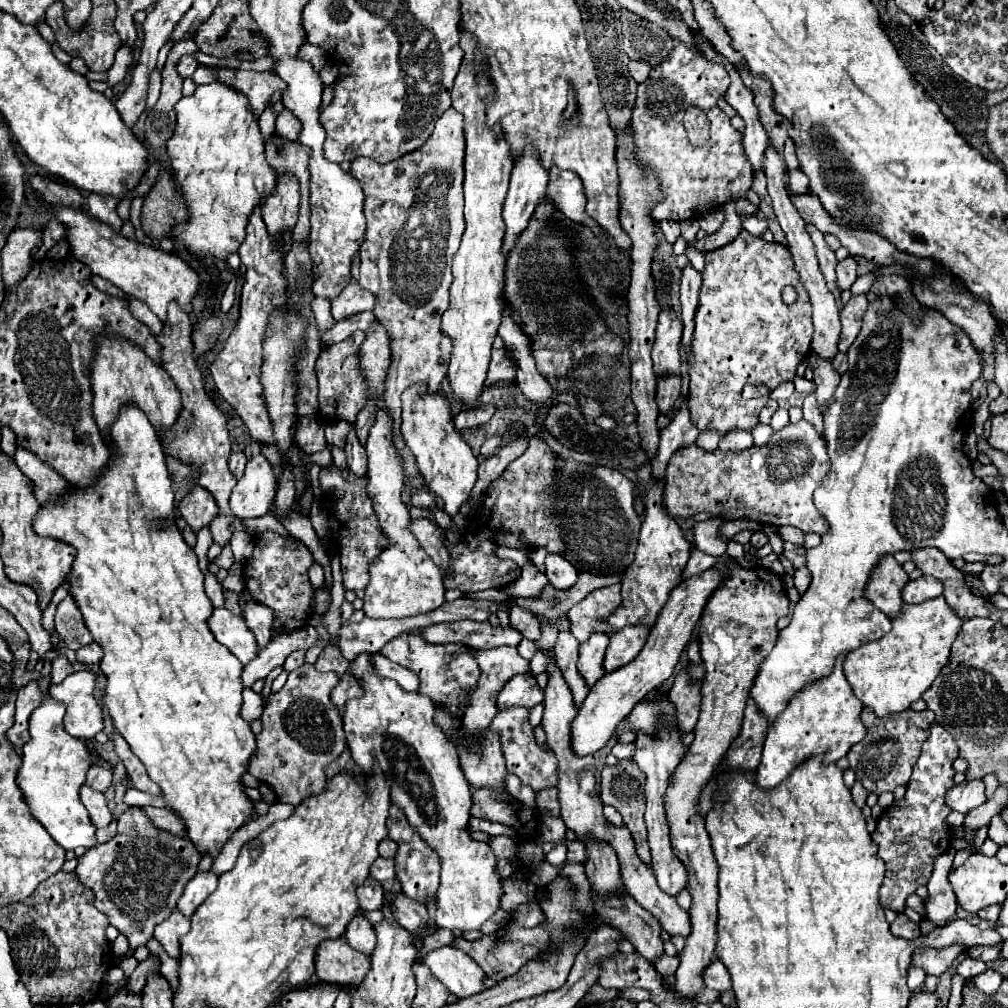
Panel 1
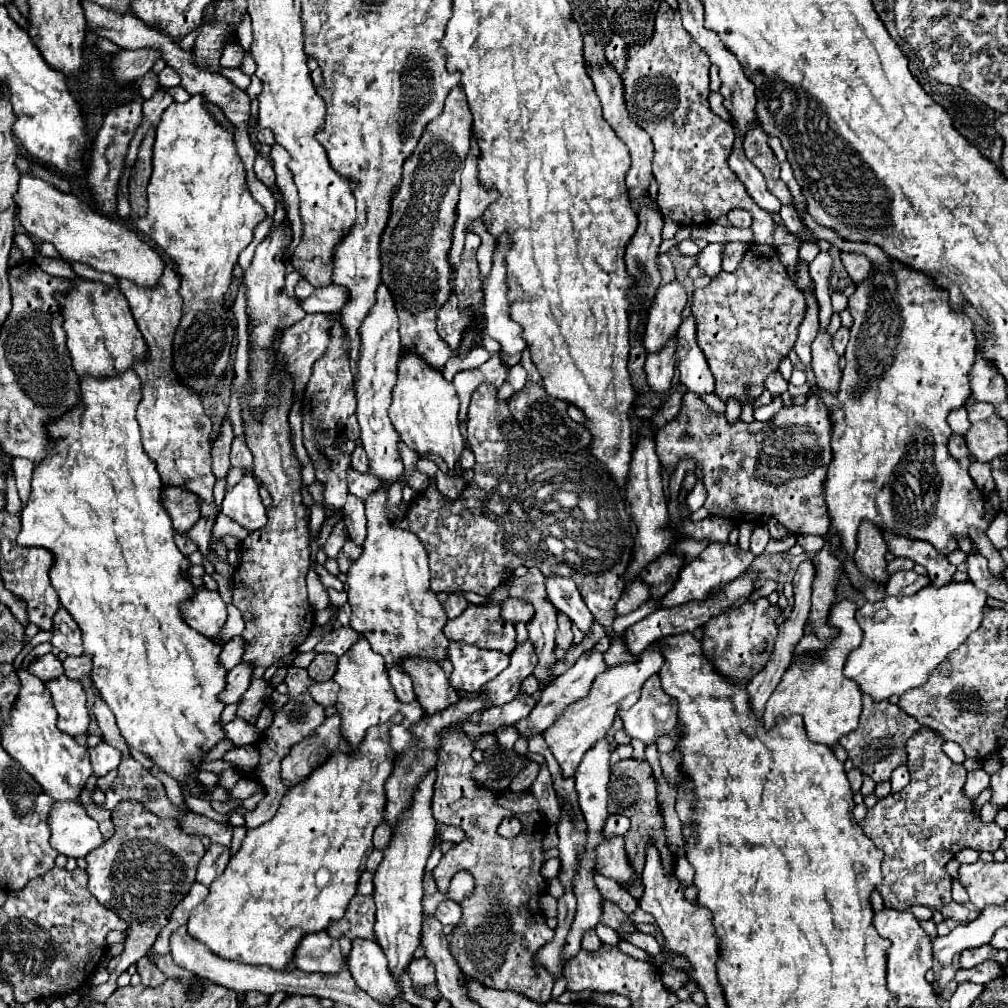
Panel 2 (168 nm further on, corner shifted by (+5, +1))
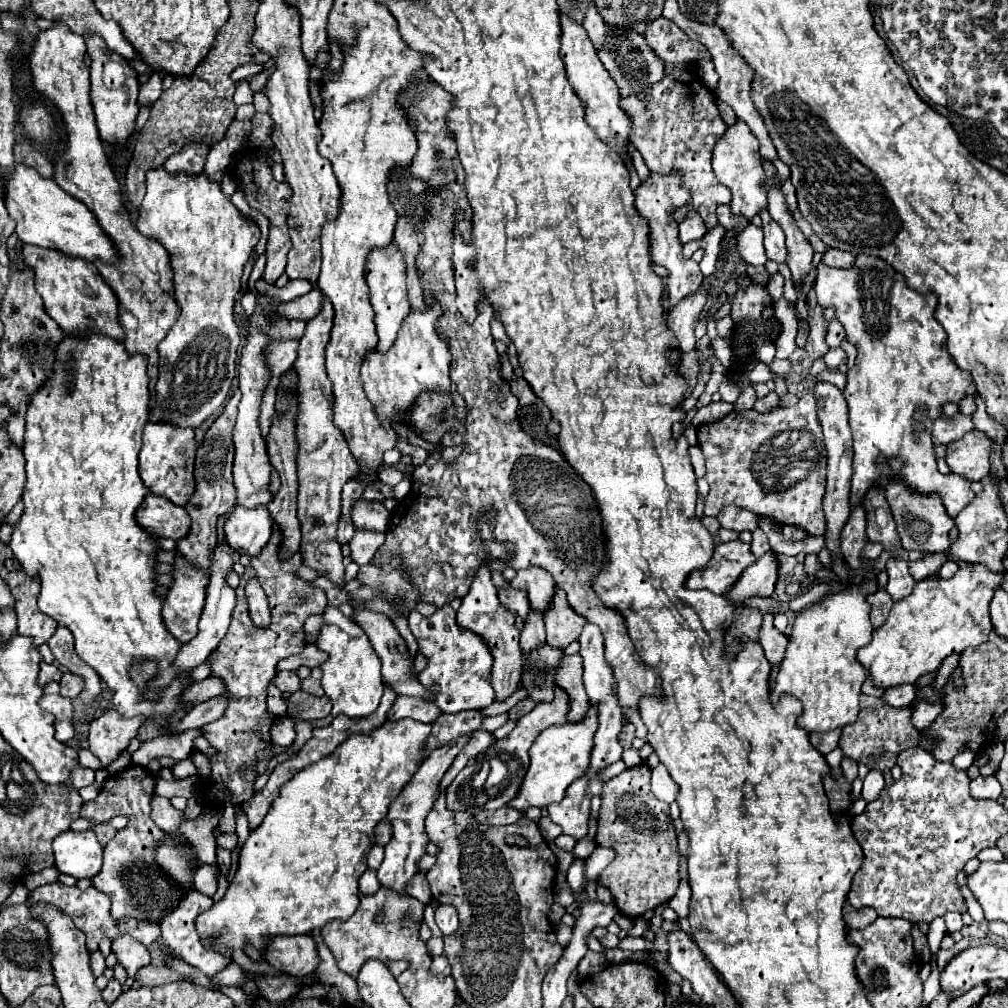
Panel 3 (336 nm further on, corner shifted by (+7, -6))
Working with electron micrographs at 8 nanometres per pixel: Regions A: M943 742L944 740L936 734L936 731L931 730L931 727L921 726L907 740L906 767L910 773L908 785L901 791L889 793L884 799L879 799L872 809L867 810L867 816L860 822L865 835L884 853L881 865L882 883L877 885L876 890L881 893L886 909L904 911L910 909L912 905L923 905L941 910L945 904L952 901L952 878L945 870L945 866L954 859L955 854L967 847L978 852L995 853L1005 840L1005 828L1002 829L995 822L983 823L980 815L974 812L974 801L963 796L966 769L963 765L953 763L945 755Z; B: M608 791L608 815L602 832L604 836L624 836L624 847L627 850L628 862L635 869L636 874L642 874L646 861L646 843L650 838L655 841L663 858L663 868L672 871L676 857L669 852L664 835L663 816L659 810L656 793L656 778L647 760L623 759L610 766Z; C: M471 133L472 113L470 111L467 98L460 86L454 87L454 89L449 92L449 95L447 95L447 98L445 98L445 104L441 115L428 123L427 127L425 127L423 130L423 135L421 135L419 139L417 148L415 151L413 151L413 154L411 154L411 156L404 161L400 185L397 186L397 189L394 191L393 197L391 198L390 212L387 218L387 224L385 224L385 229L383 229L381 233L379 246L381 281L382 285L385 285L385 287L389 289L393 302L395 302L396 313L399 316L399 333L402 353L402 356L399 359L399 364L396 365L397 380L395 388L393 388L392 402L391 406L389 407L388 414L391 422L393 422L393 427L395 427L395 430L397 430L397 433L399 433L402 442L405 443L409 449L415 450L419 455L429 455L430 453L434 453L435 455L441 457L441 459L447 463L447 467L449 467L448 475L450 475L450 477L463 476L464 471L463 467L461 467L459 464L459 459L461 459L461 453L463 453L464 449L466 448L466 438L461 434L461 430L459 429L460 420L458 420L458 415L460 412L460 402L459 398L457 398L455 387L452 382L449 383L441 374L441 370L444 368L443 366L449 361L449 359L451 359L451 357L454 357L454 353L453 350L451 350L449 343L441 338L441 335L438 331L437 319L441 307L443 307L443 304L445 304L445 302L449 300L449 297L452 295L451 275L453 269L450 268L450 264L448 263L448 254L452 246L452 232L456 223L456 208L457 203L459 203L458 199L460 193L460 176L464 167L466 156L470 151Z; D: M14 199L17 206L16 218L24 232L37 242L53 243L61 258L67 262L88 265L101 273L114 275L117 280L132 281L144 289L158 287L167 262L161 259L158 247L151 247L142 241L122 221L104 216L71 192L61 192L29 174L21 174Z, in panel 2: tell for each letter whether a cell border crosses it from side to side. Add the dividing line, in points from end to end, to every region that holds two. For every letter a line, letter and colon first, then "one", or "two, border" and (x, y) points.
A: one
B: two, border (608, 813), (620, 813), (629, 819), (629, 826), (624, 835)
C: two, border (402, 354), (412, 351), (418, 354), (430, 366), (440, 370)
D: one

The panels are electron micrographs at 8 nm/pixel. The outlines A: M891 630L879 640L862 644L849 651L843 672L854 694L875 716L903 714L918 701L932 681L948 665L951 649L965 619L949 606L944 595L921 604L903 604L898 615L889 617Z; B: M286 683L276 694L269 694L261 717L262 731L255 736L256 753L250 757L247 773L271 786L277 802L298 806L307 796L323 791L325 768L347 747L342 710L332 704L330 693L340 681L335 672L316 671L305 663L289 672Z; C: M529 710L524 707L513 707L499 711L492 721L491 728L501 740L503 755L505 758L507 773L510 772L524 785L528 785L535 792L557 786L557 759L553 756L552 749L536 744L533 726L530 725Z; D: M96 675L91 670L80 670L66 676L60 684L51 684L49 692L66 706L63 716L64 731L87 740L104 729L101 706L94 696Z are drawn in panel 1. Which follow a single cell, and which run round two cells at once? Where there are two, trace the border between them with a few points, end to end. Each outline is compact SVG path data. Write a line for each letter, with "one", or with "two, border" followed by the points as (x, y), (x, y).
A: one
B: one
C: one
D: one

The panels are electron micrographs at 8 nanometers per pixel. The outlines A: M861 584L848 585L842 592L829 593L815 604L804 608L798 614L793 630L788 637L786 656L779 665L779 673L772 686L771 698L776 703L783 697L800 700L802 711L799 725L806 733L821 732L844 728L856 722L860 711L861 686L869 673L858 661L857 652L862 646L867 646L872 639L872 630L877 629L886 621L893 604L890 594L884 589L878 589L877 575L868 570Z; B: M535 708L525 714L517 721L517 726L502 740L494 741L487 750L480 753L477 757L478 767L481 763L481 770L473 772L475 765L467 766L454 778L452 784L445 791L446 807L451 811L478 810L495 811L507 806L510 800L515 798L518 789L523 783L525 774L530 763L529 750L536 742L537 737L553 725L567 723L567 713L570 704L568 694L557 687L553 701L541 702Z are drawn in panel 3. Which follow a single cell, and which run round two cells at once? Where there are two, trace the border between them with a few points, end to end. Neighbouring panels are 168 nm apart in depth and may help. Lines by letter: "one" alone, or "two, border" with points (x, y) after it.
A: two, border (878, 589), (867, 597), (869, 621), (873, 629)
B: one

